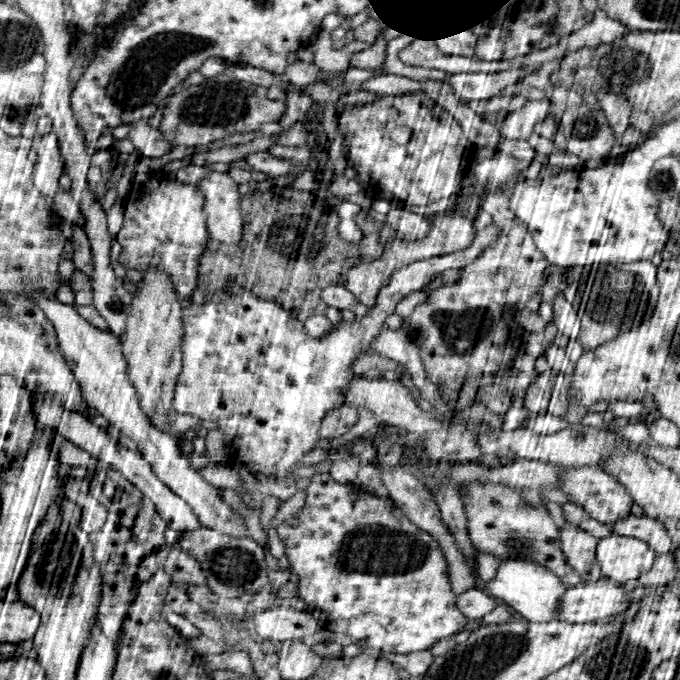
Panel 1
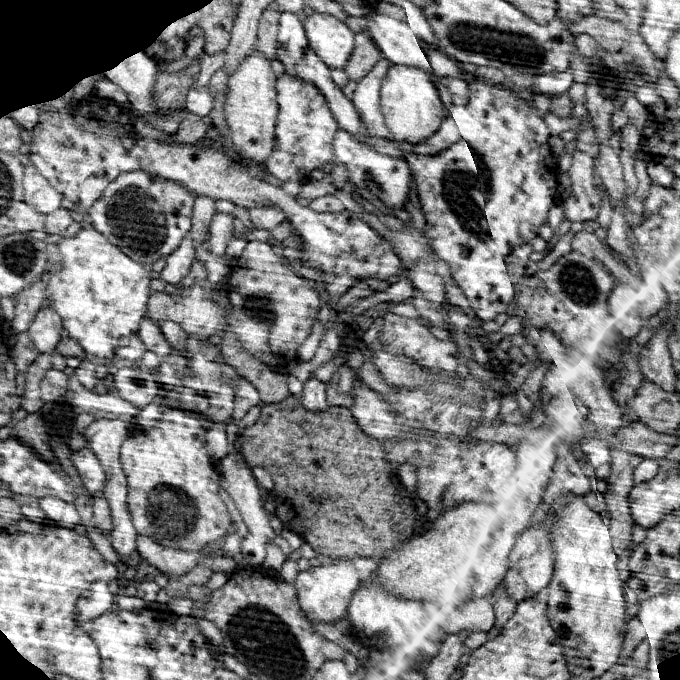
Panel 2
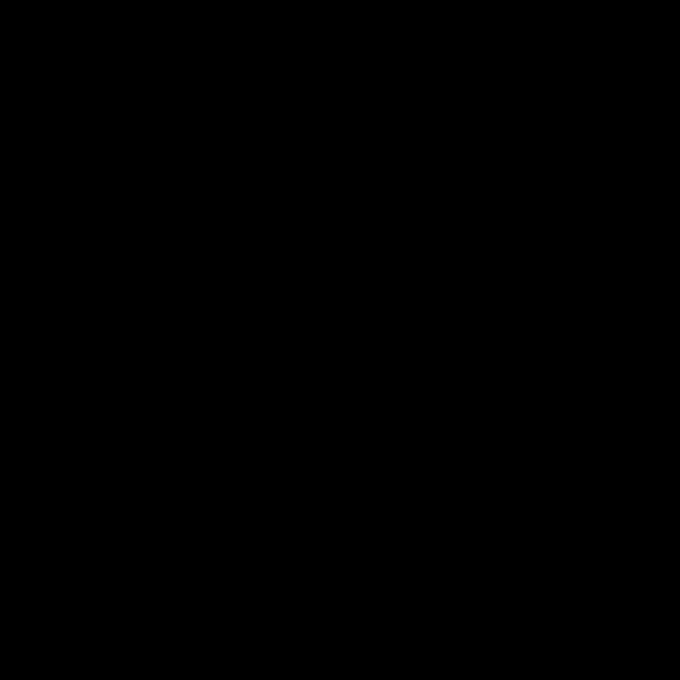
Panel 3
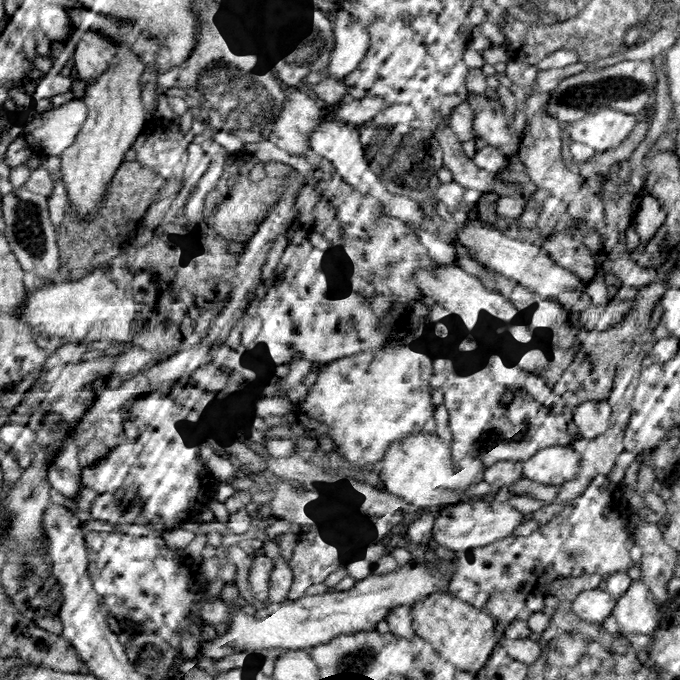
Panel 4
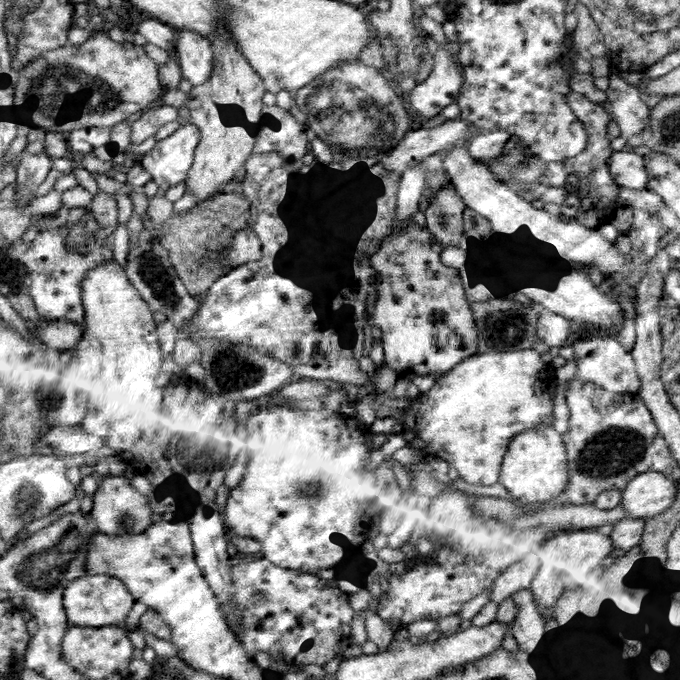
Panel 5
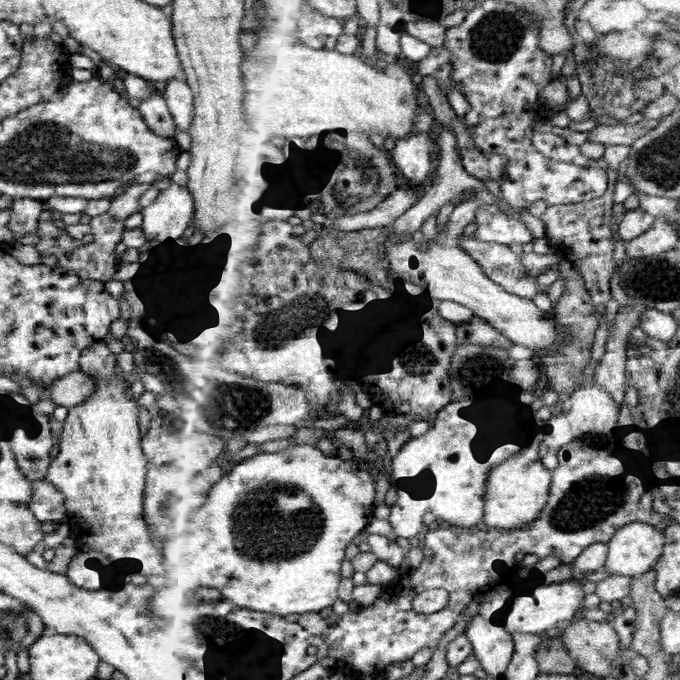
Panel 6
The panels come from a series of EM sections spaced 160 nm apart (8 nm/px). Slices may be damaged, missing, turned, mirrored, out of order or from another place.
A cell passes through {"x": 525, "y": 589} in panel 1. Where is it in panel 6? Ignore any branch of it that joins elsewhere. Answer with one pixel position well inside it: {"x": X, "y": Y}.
{"x": 518, "y": 490}

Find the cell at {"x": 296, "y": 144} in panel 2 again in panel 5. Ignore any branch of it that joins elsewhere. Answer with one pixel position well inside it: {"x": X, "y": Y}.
{"x": 612, "y": 437}

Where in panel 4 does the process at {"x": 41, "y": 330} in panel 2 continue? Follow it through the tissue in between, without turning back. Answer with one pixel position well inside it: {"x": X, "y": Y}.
{"x": 541, "y": 147}

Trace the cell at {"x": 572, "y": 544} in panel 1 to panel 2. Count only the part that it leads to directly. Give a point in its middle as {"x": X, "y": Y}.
{"x": 366, "y": 53}

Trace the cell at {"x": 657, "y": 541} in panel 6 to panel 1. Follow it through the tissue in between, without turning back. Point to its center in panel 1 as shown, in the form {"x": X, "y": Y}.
{"x": 622, "y": 559}

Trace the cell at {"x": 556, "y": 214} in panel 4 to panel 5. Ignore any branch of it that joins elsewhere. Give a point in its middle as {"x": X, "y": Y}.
{"x": 650, "y": 294}

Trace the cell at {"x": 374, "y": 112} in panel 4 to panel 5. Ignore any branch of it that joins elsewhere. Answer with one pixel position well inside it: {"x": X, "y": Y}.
{"x": 419, "y": 144}

